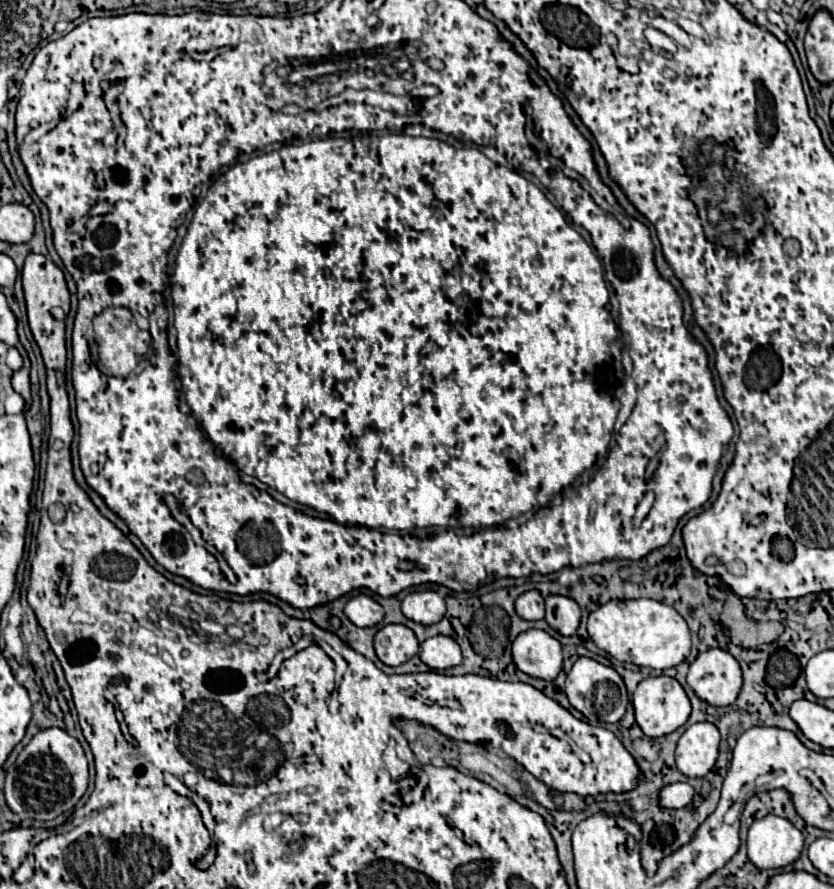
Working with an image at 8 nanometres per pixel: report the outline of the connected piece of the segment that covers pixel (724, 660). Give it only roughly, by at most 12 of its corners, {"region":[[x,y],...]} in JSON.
{"region":[[713,647],[689,665],[699,699],[723,707],[741,691],[741,667]]}

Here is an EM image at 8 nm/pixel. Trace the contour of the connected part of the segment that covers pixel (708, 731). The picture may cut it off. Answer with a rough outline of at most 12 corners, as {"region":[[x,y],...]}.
{"region":[[693,723],[677,741],[677,769],[707,775],[719,751],[713,723]]}

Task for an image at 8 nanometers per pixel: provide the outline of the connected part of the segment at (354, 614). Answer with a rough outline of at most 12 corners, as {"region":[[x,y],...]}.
{"region":[[363,593],[351,597],[343,611],[357,627],[373,627],[383,607]]}

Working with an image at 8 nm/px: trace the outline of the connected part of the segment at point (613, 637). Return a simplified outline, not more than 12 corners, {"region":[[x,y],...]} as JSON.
{"region":[[611,599],[589,637],[619,661],[675,667],[685,619],[655,599]]}

